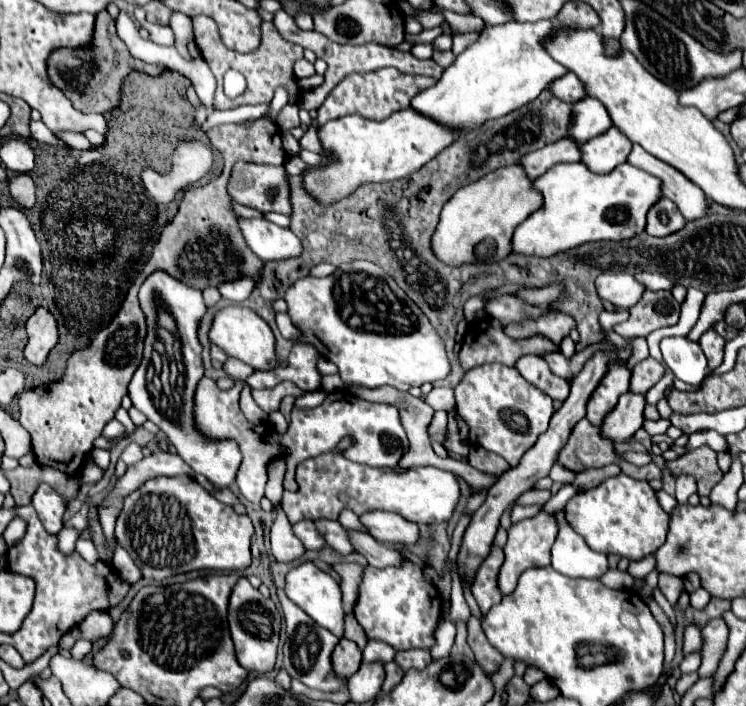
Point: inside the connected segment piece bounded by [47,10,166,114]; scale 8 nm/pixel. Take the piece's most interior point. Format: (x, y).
(94, 75)

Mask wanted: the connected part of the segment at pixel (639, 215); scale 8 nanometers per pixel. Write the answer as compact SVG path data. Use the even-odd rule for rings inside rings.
M583 162L575 164L555 164L551 170L547 170L541 178L537 178L535 188L543 194L545 204L539 212L533 212L525 222L521 222L513 234L511 250L525 256L553 256L557 252L575 248L585 242L597 242L597 240L627 240L631 236L637 236L645 230L647 224L647 212L655 200L661 200L661 182L647 174L645 170L639 170L631 164L619 164L609 174L595 174L591 172Z

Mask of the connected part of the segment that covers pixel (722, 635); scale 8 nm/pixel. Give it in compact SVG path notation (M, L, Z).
M721 618L709 620L707 626L701 630L703 634L703 664L697 670L699 678L709 678L715 674L719 660L723 656L721 648L727 644L727 624Z

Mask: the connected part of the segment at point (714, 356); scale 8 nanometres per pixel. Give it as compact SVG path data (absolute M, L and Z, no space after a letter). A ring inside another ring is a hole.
M714 329L708 331L699 338L699 344L701 344L701 348L703 348L705 356L707 356L709 370L715 370L723 362L726 341L721 336L713 336Z

